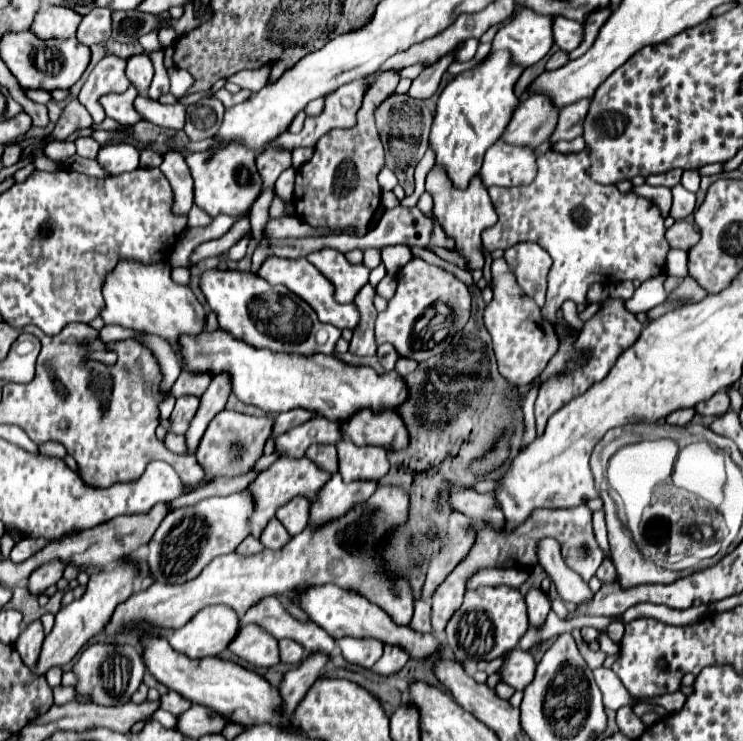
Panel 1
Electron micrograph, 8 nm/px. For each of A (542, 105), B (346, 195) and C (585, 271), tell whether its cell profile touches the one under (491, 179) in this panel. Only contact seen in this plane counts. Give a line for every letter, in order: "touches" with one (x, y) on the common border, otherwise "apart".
A: touches (515, 145)
B: apart
C: touches (520, 184)

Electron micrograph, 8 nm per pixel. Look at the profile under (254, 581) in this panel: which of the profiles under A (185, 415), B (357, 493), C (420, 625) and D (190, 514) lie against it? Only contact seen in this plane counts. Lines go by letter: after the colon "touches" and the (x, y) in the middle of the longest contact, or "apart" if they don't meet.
A: apart
B: touches (347, 513)
C: touches (412, 612)
D: touches (197, 575)

